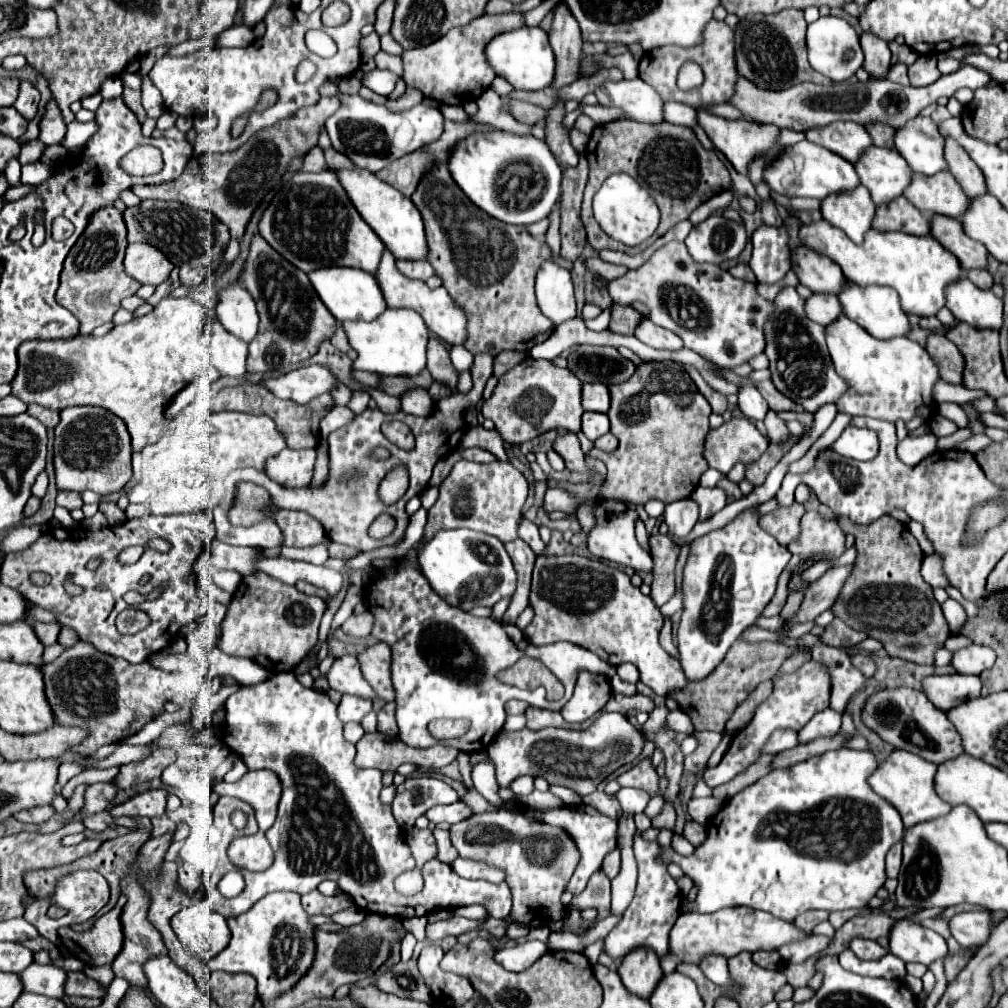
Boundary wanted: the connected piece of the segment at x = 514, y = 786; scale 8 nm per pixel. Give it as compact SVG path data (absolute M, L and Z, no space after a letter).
M532 776L516 778L516 780L510 784L510 790L512 790L516 796L528 796L528 794L534 792L534 778L532 778Z

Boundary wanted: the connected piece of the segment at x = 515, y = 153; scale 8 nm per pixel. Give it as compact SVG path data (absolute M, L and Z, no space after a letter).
M510 132L472 134L452 148L450 172L462 192L486 214L506 224L534 224L550 214L560 196L562 170L548 144Z

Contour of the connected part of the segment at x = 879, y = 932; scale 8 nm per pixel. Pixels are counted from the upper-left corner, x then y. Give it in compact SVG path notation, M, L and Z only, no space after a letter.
M864 912L854 918L850 918L840 930L836 930L834 940L826 948L826 954L840 954L842 950L848 948L848 942L852 938L868 938L868 940L878 940L882 936L890 936L892 926L896 924L894 918L888 914L876 914L876 912Z

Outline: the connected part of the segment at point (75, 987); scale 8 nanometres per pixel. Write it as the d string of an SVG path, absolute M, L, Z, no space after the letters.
M68 972L66 982L66 994L68 996L88 996L88 998L104 998L108 992L106 986L100 986L92 978L88 978L84 972Z

